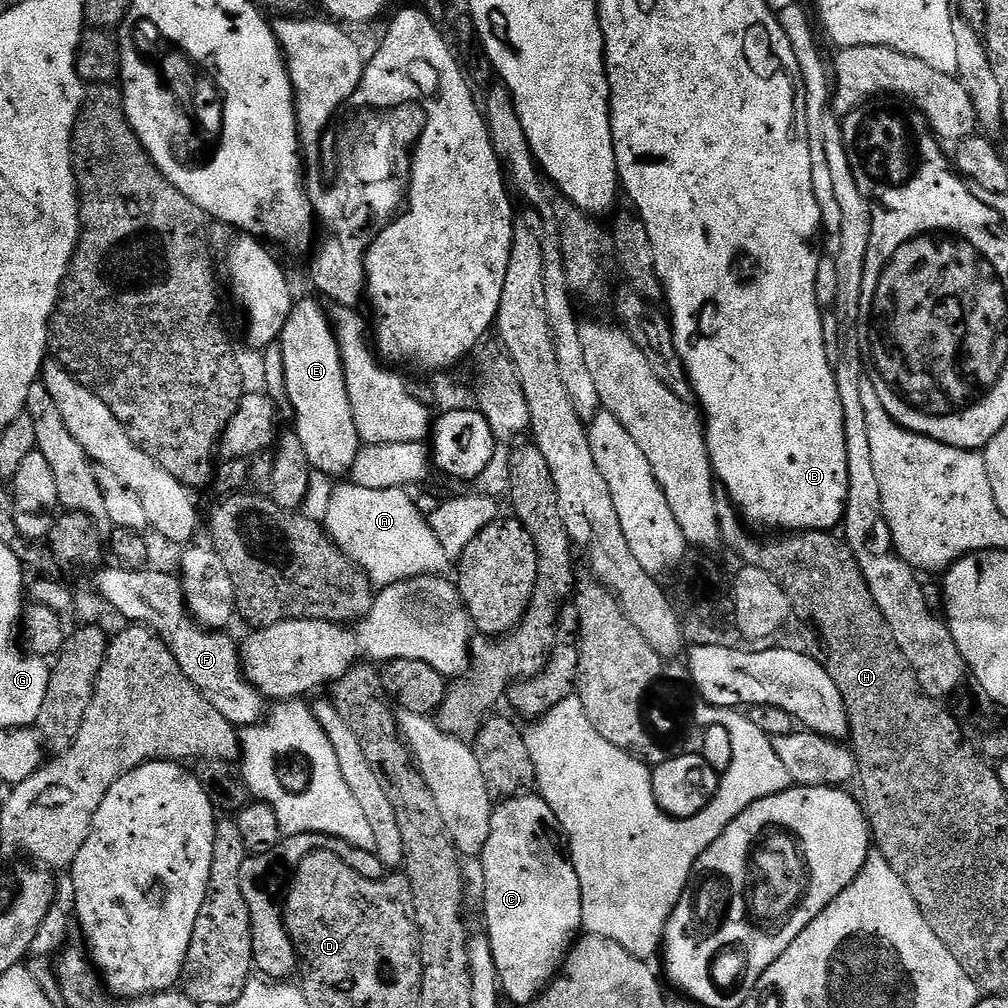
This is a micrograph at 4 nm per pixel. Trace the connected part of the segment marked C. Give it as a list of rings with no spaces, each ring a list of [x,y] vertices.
[[[521,794],[501,799],[492,809],[490,818],[490,836],[488,837],[484,851],[478,857],[478,863],[484,867],[484,920],[488,923],[486,935],[490,942],[490,950],[494,954],[494,966],[500,976],[500,986],[505,997],[508,996],[516,1004],[531,1005],[536,997],[556,979],[556,973],[564,966],[564,959],[568,957],[568,951],[576,943],[581,935],[584,923],[582,922],[582,886],[578,882],[576,867],[572,865],[572,857],[566,851],[566,837],[564,829],[560,827],[554,810],[545,802],[539,794]]]

